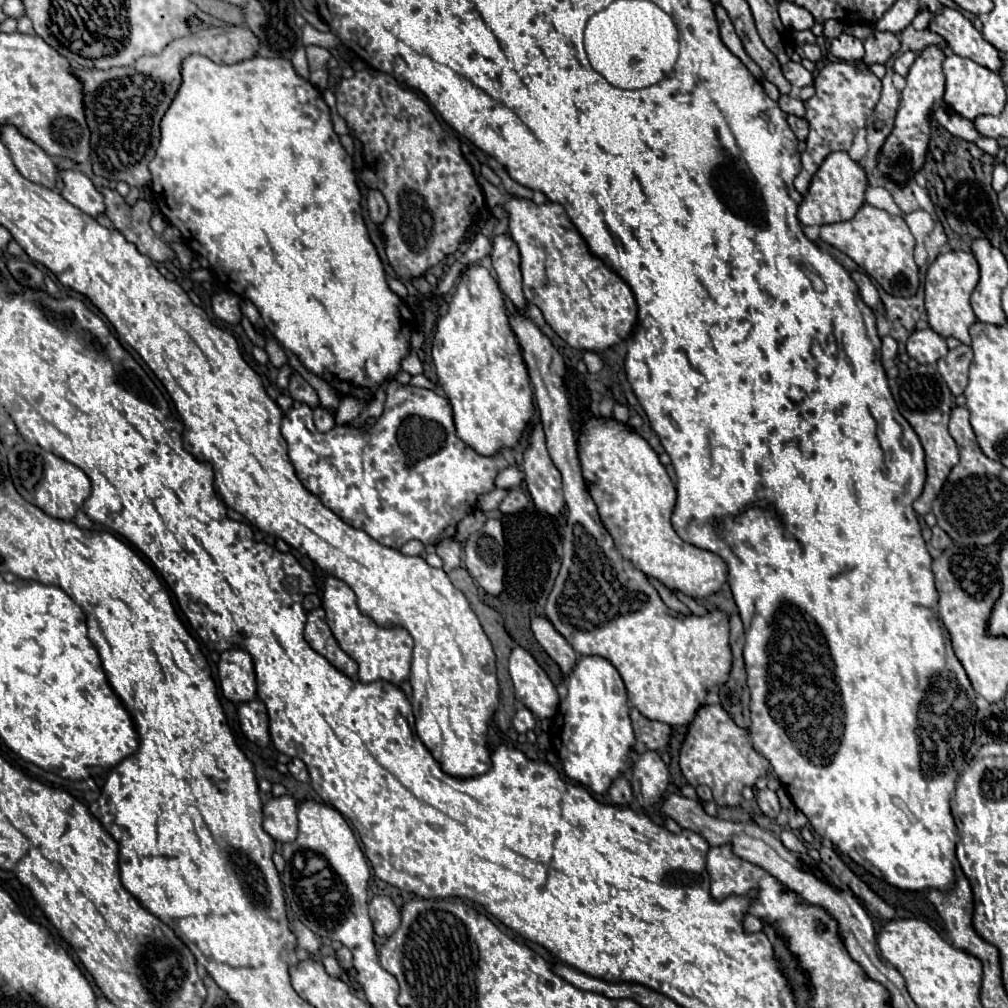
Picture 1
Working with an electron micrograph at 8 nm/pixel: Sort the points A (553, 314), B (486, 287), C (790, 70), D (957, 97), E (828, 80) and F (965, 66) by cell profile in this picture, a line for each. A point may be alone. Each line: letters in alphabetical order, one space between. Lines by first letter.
A
B
C
D F
E

